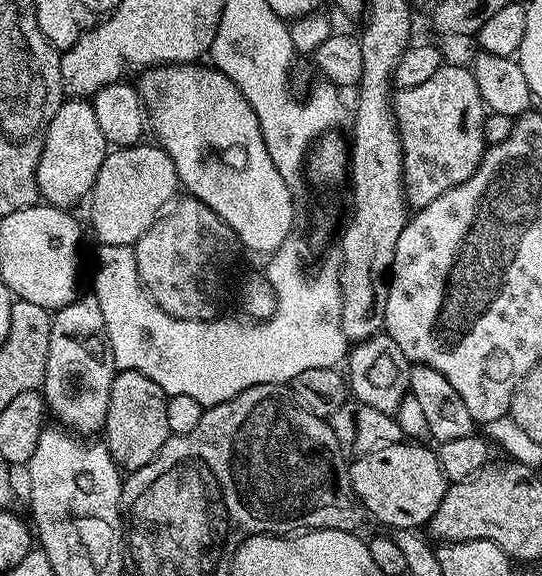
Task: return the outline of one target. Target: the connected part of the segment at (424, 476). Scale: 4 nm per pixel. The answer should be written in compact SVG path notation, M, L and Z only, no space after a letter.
M402 442L383 446L352 461L349 477L355 494L366 513L386 524L386 529L420 529L428 525L429 519L439 510L439 502L443 502L450 481L445 479L436 451L425 447L429 446L421 442Z

